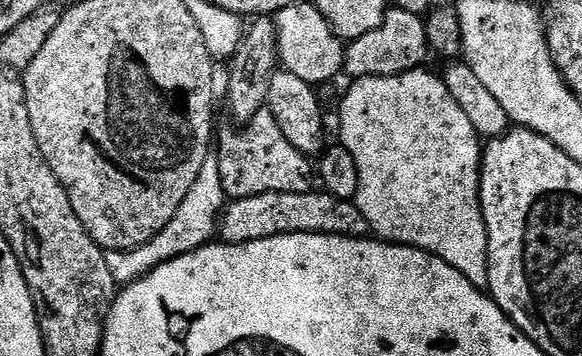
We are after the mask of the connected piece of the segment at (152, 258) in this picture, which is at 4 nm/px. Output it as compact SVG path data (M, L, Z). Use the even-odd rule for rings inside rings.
M214 156L206 158L200 168L200 176L196 176L196 184L192 184L192 192L188 192L188 196L184 196L184 204L176 208L176 216L168 220L168 224L164 224L164 228L156 232L156 236L152 236L148 244L140 244L131 250L111 250L107 253L108 268L112 268L115 283L135 282L160 264L207 245L219 233L220 219L227 202L224 184L220 180L218 159Z

